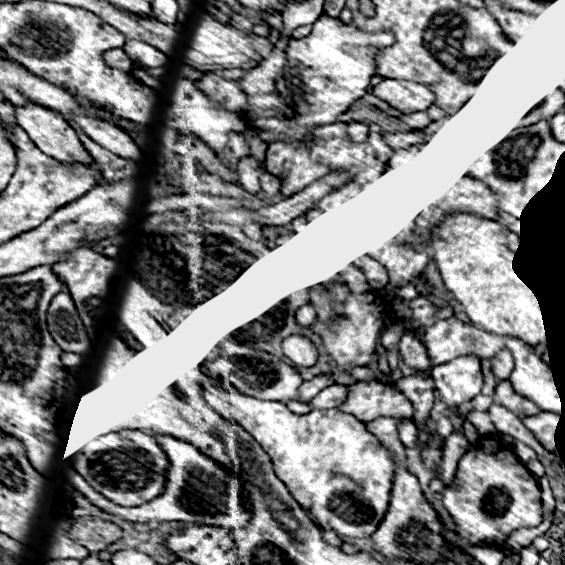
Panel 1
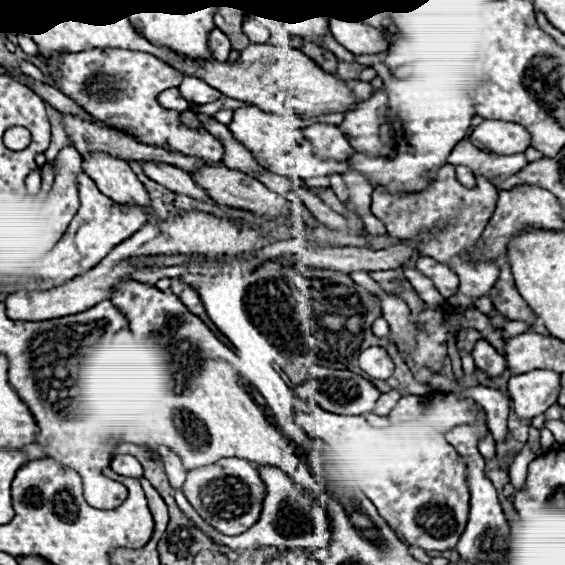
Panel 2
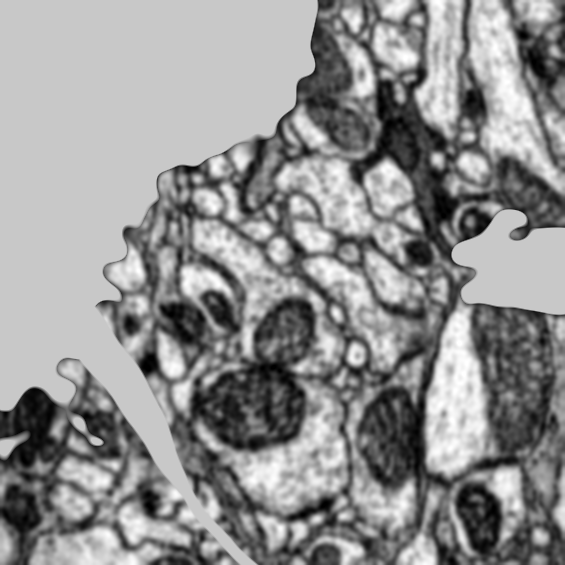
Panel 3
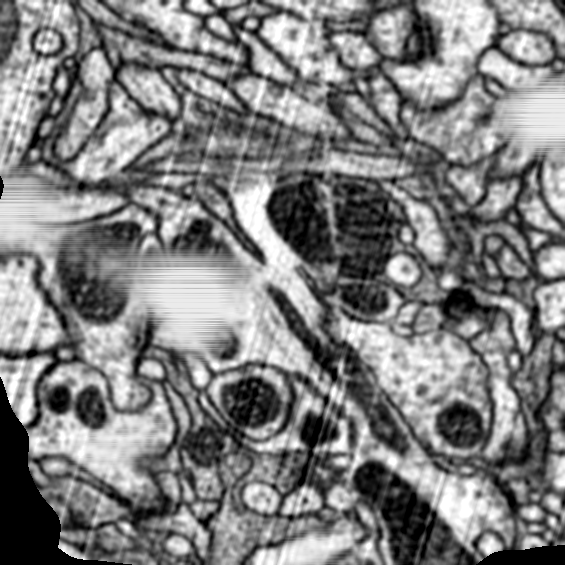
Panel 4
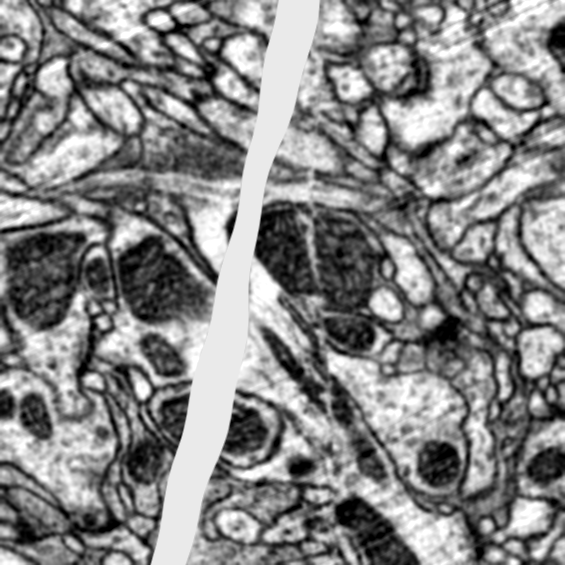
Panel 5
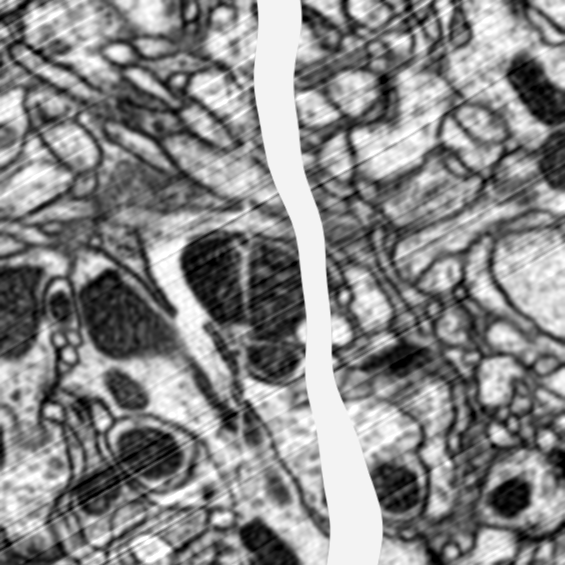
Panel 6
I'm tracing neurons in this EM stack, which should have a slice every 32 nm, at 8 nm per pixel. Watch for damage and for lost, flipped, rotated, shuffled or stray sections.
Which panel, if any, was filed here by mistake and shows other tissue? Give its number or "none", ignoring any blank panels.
3

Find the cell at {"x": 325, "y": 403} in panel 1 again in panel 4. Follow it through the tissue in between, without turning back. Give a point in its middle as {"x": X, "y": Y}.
{"x": 432, "y": 318}

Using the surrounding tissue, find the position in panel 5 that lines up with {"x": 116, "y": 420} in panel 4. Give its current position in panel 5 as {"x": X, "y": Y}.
{"x": 60, "y": 431}

